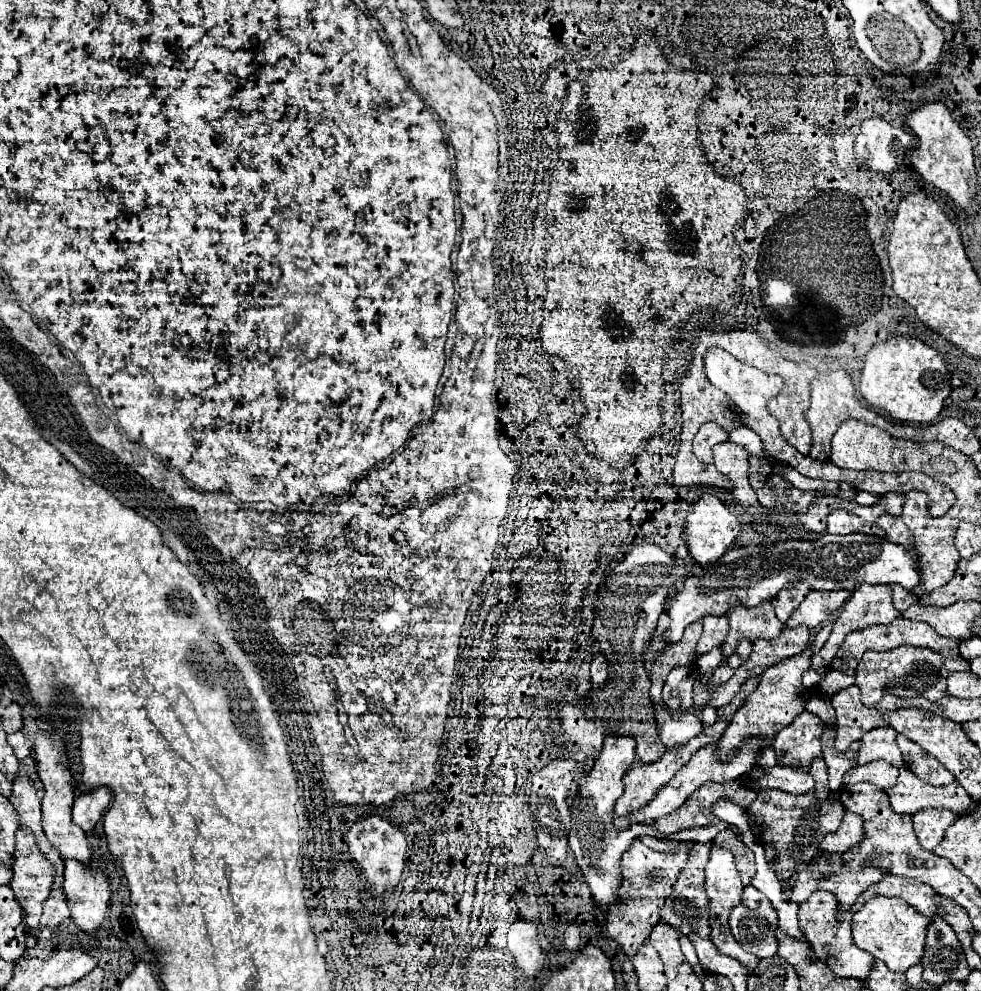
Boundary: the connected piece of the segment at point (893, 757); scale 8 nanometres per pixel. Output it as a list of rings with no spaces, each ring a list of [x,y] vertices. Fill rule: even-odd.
[[[878,727],[870,733],[866,733],[860,739],[860,751],[858,751],[858,759],[856,765],[862,763],[870,763],[876,759],[884,759],[894,767],[904,767],[902,761],[902,753],[896,745],[896,731],[892,727]]]

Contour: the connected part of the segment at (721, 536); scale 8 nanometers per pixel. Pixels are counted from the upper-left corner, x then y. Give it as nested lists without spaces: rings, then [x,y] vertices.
[[[702,495],[694,503],[694,511],[686,519],[686,531],[688,531],[688,549],[696,563],[708,565],[712,561],[718,561],[734,543],[734,539],[740,533],[740,521],[726,509],[726,505],[714,497],[714,495]]]

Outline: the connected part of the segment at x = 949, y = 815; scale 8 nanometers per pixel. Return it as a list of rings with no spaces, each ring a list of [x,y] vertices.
[[[922,809],[916,815],[912,815],[912,819],[920,845],[932,851],[942,841],[946,827],[950,827],[958,819],[958,815],[948,809]]]

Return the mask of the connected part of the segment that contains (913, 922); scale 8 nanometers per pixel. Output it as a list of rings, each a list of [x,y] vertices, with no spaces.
[[[872,897],[864,903],[860,911],[852,917],[852,935],[854,943],[860,949],[866,949],[876,959],[884,961],[886,967],[894,973],[906,973],[912,965],[920,963],[924,957],[924,935],[928,919],[922,917],[912,905],[906,905],[902,899]]]

